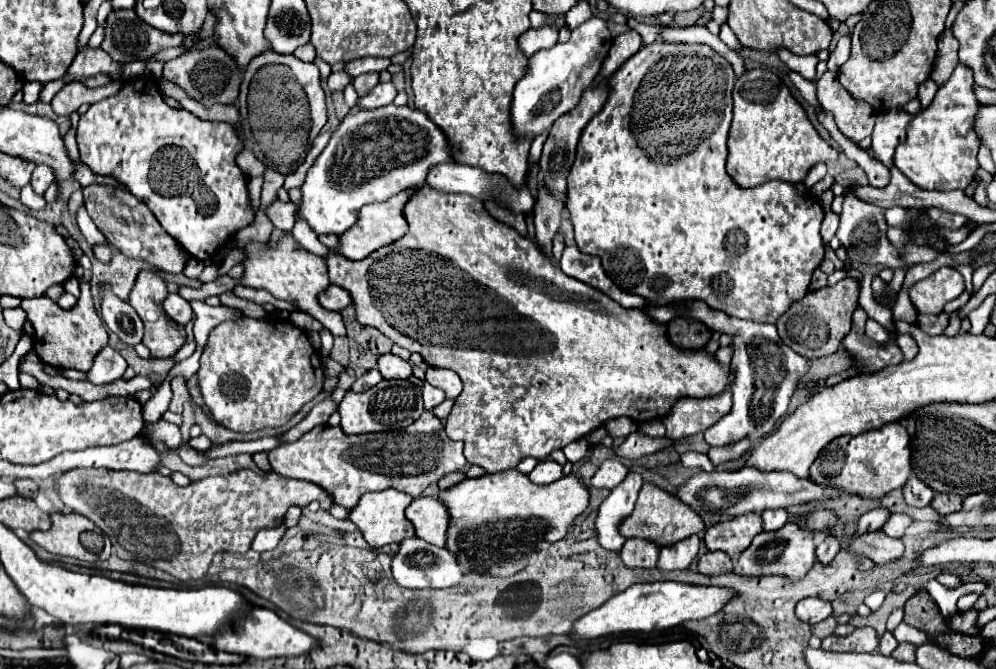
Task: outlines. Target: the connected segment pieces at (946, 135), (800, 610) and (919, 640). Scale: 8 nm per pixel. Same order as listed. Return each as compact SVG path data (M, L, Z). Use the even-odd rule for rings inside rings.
M959 63L949 77L949 81L937 91L933 103L923 109L909 125L907 139L895 149L893 163L895 167L917 187L921 189L937 189L937 191L965 190L973 179L973 173L979 169L977 163L977 151L979 151L979 137L973 127L973 117L977 111L979 101L973 95L973 71L967 69L967 65Z
M801 599L795 607L795 615L805 623L819 623L831 615L831 603L823 599Z
M902 621L893 631L894 637L899 643L908 642L916 646L927 642L927 634L917 628L914 628Z

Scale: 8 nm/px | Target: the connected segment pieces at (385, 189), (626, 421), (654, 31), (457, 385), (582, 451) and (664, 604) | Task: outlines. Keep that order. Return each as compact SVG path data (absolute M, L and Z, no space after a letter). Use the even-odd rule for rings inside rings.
M385 105L371 111L351 111L343 117L323 153L307 171L305 183L301 185L301 217L307 219L317 235L341 235L357 223L363 205L385 201L413 185L425 185L431 167L455 163L453 153L455 147L445 133L417 109Z
M615 417L611 421L605 423L605 429L609 431L611 437L627 437L629 433L633 433L637 429L637 423L633 423L629 417Z
M631 17L628 24L632 24L632 29L641 33L641 37L643 37L645 43L653 43L653 41L661 39L663 25L659 25L659 23L641 23L641 21L637 21Z
M427 367L425 371L425 381L443 389L447 393L447 397L457 399L457 395L461 393L461 379L455 371L449 369L441 369L441 367Z
M581 437L581 439L565 445L565 447L563 447L563 453L565 453L565 457L567 457L571 463L577 463L577 461L581 461L581 459L587 457L587 449L589 449L589 443L587 443L585 437Z
M655 581L655 583L635 583L629 589L613 595L607 603L583 615L571 629L575 639L593 639L623 631L655 631L671 629L689 619L707 619L717 615L731 599L739 593L735 589L723 589L715 585L689 585L679 581Z

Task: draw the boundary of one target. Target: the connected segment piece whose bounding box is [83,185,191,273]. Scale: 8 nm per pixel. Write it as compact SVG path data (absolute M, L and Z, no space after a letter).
M87 185L83 187L83 195L89 217L99 227L99 231L109 239L111 247L119 249L123 255L131 259L145 261L167 273L183 273L191 255L185 253L185 249L173 237L169 237L169 233L161 229L161 225L157 223L157 219L143 201L139 201L125 189L113 191L111 187L105 185Z

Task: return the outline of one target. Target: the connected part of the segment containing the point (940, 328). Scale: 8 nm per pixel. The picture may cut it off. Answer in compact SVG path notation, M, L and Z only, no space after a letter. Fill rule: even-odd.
M943 312L939 315L918 314L917 324L928 335L941 335L949 324L949 316Z

